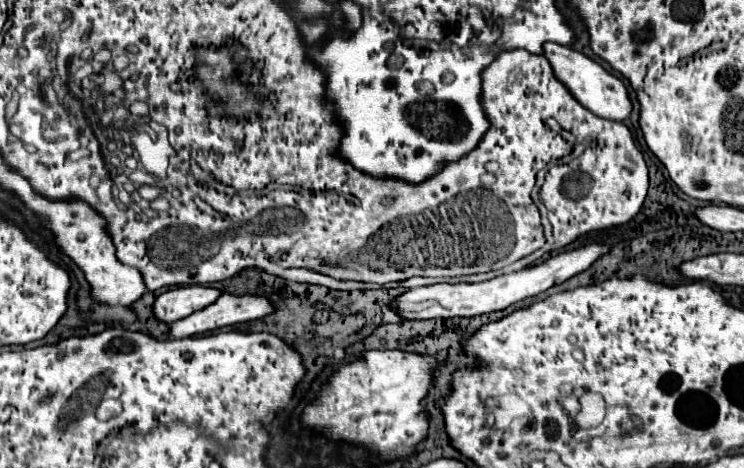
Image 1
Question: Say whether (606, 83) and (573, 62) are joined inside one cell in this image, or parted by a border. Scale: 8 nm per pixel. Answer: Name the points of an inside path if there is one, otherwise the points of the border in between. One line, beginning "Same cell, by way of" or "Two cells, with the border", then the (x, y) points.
Same cell, by way of (588, 75)

